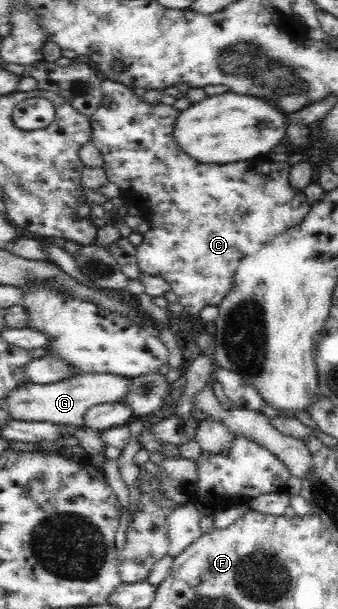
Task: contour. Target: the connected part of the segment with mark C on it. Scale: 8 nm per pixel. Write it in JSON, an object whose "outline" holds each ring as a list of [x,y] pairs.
{"outline":[[[108,79],[102,81],[101,90],[101,104],[90,116],[90,138],[103,157],[102,167],[108,181],[117,184],[130,208],[149,225],[141,244],[136,246],[139,270],[142,274],[164,278],[177,295],[177,302],[185,307],[187,316],[201,322],[199,312],[205,306],[218,306],[231,290],[239,260],[255,254],[265,242],[273,242],[287,228],[297,226],[310,214],[311,206],[301,190],[294,192],[290,187],[291,166],[284,159],[264,156],[237,164],[197,162],[175,142],[173,129],[179,109],[161,102],[157,105],[143,102],[128,86]]]}

